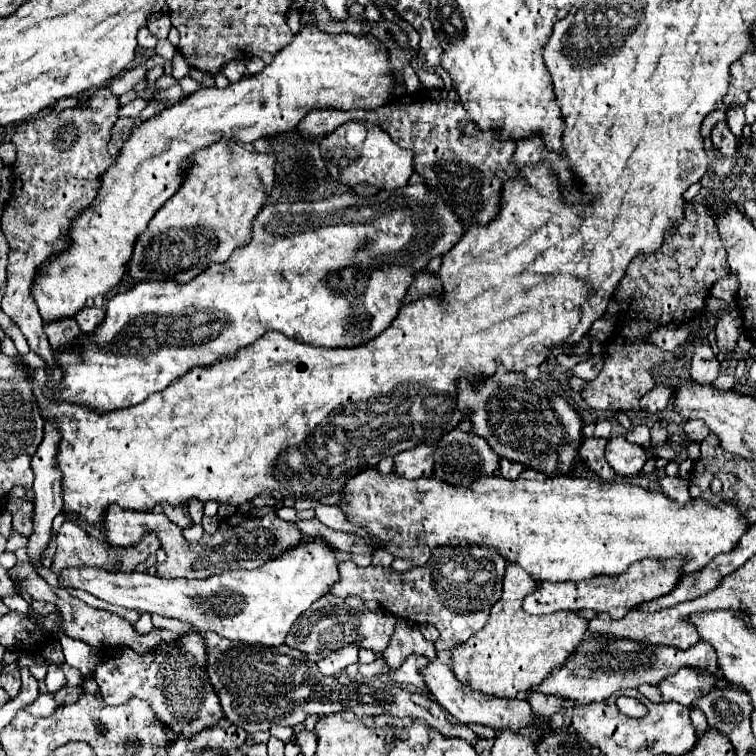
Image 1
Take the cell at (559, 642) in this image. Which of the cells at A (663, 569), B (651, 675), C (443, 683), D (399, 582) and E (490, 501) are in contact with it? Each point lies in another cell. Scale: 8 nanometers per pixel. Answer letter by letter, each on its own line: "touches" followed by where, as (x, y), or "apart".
A: touches (539, 614)
B: touches (561, 665)
C: touches (481, 691)
D: touches (489, 611)
E: touches (523, 570)

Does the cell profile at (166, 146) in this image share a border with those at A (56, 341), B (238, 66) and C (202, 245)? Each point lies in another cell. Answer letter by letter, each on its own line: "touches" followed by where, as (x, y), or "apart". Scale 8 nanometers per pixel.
A: touches (58, 319)
B: touches (238, 80)
C: touches (176, 190)

